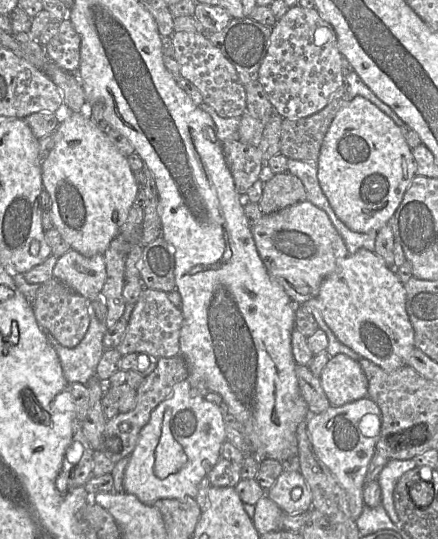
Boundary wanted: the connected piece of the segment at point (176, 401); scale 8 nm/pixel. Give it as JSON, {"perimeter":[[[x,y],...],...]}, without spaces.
{"perimeter":[[[188,379],[179,382],[174,386],[171,395],[152,411],[149,422],[139,433],[137,444],[125,469],[124,492],[135,495],[142,503],[150,506],[154,506],[159,499],[195,498],[202,479],[208,476],[216,465],[226,440],[221,407],[199,395]]]}

